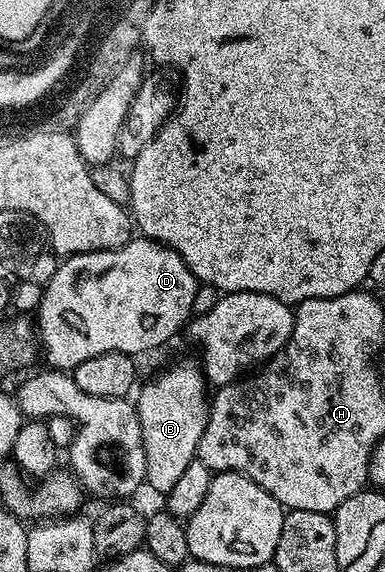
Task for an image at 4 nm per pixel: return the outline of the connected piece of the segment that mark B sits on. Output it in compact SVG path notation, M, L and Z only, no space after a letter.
M181 361L174 369L165 369L150 385L142 384L135 397L139 427L143 433L143 451L147 455L147 471L145 485L153 488L158 495L164 495L175 487L175 482L183 475L187 463L194 461L199 447L199 439L203 439L203 431L209 418L210 394L207 390L207 378L200 364L192 365L189 361Z

